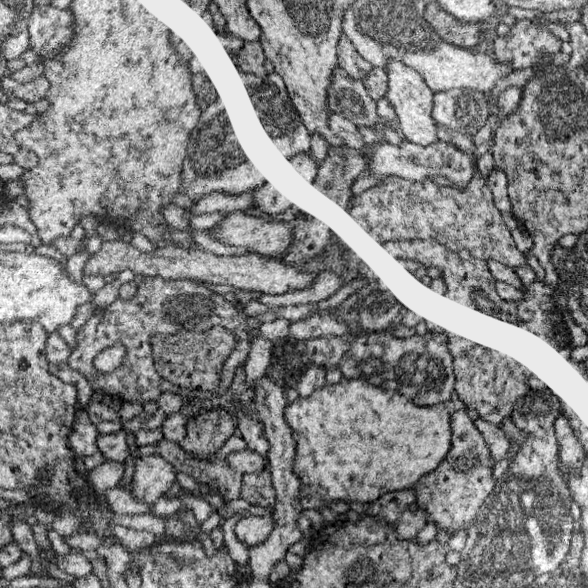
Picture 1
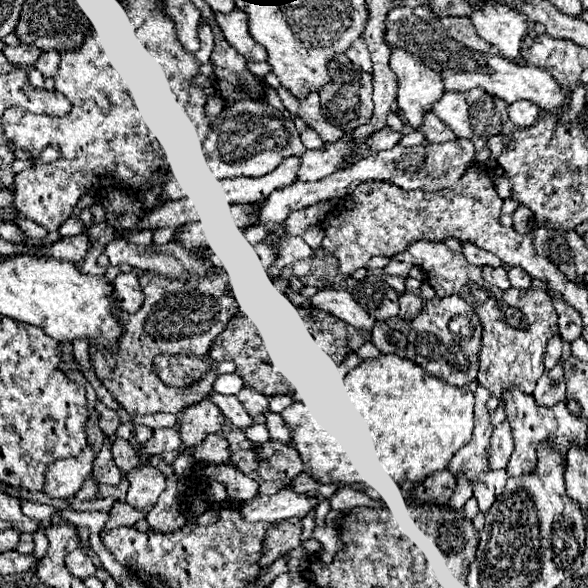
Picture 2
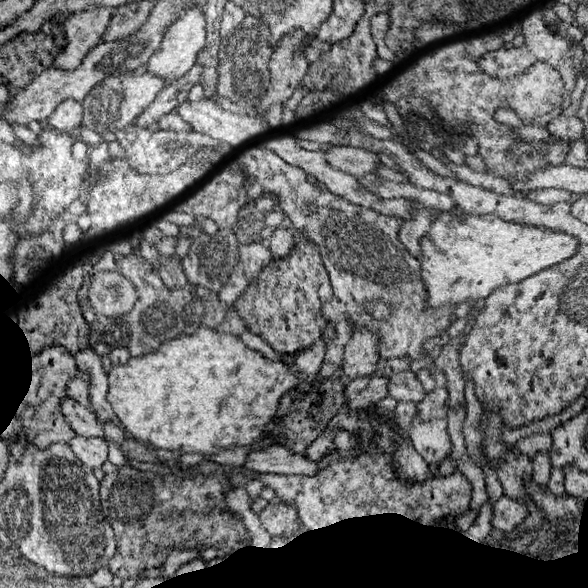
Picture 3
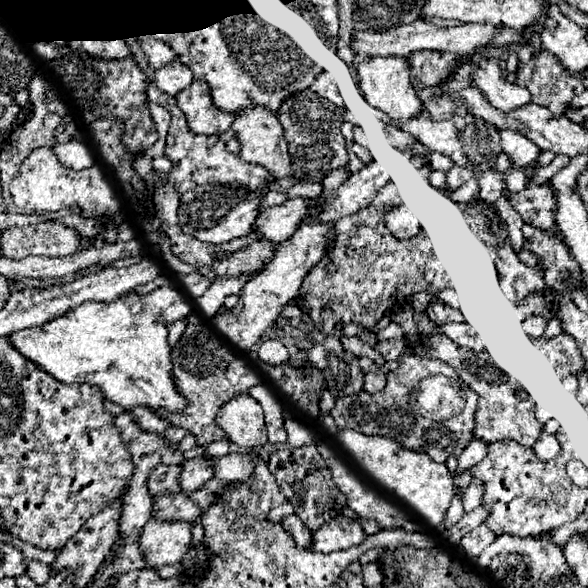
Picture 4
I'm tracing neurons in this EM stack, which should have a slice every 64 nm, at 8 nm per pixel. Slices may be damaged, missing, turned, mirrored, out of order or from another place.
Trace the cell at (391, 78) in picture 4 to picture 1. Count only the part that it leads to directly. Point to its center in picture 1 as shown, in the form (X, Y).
(411, 100)

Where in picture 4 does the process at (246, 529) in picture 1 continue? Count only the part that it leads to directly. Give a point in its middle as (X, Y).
(340, 534)

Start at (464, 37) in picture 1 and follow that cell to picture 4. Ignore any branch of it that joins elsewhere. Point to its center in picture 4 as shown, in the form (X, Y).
(428, 68)

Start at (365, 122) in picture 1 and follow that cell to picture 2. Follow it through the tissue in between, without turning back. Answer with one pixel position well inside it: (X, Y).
(346, 102)

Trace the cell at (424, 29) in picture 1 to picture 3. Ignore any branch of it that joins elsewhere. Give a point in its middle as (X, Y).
(129, 55)

